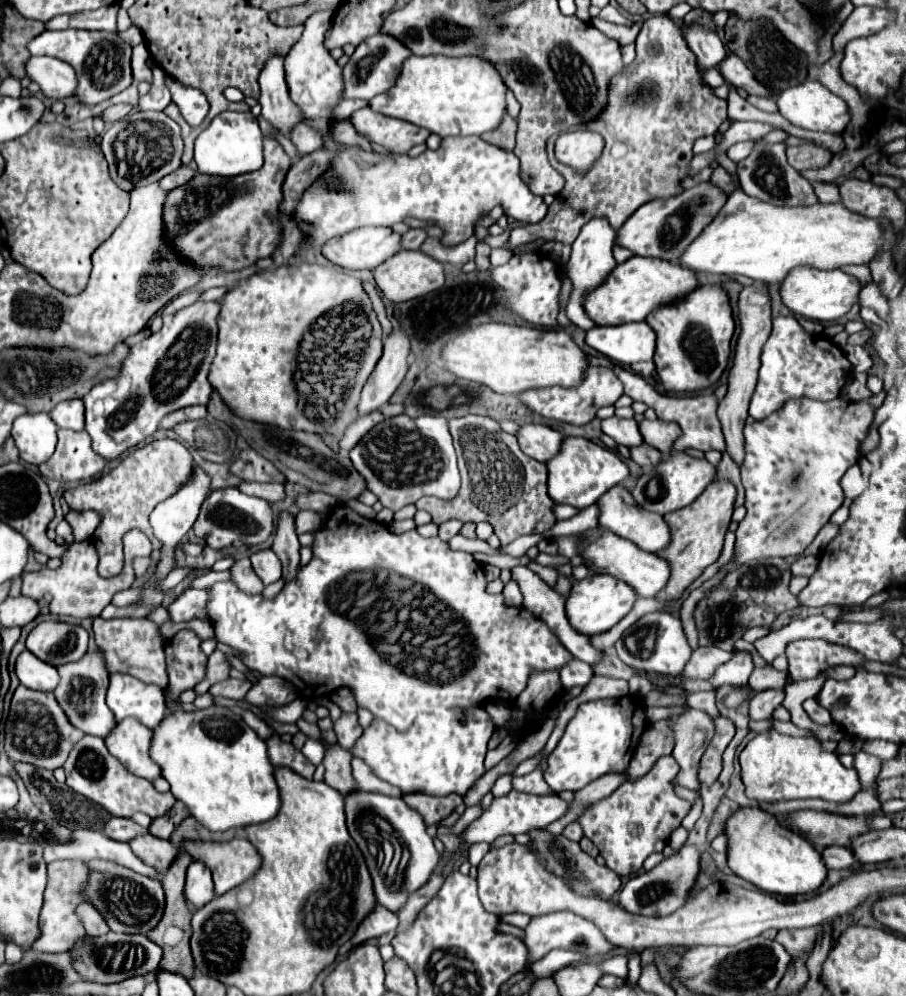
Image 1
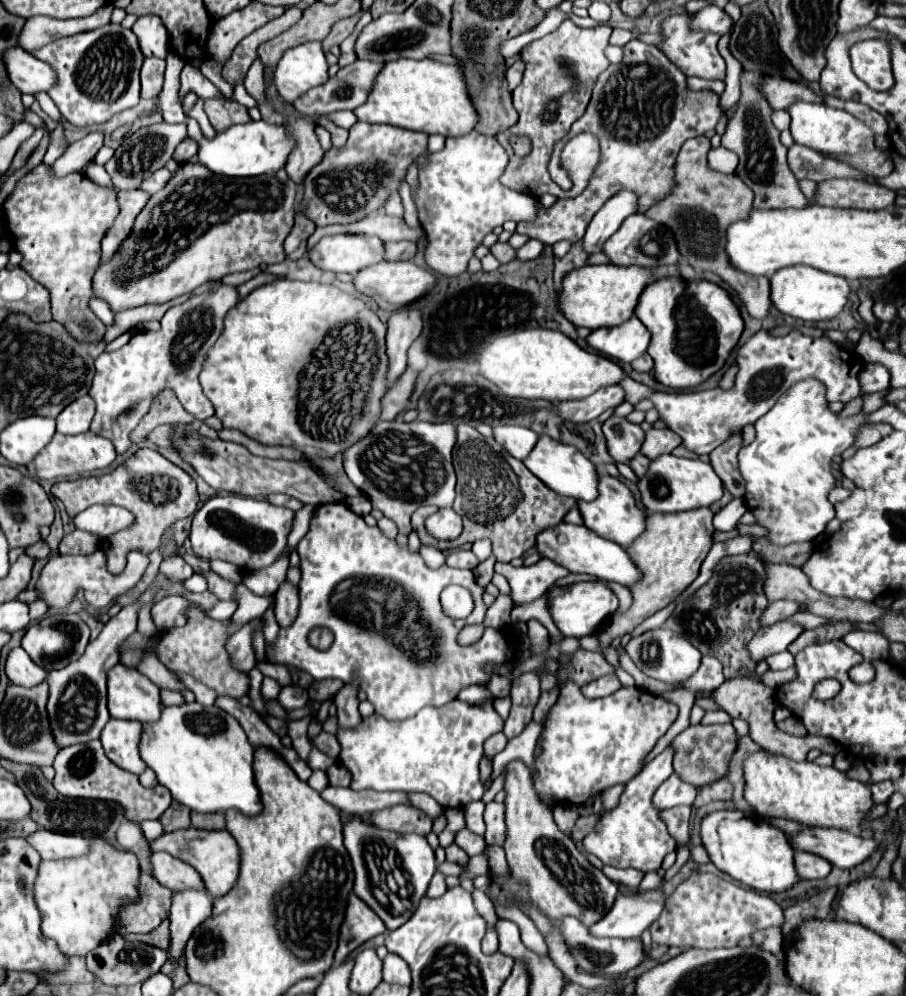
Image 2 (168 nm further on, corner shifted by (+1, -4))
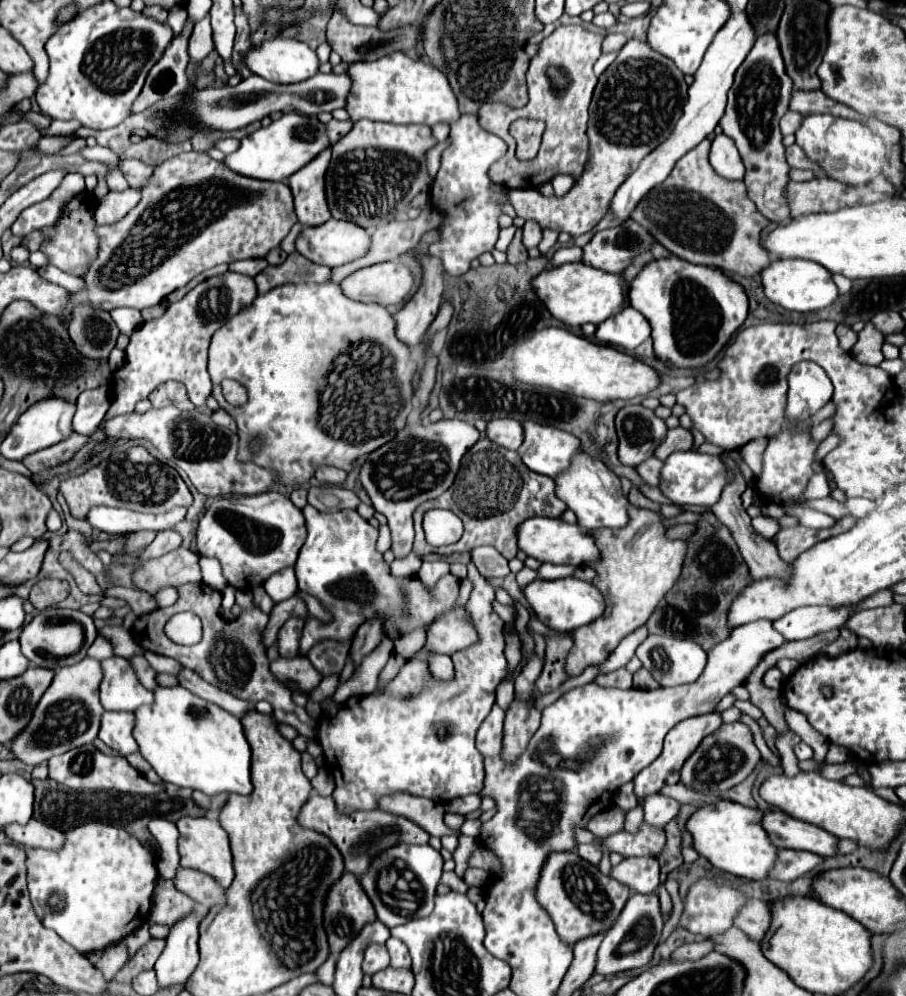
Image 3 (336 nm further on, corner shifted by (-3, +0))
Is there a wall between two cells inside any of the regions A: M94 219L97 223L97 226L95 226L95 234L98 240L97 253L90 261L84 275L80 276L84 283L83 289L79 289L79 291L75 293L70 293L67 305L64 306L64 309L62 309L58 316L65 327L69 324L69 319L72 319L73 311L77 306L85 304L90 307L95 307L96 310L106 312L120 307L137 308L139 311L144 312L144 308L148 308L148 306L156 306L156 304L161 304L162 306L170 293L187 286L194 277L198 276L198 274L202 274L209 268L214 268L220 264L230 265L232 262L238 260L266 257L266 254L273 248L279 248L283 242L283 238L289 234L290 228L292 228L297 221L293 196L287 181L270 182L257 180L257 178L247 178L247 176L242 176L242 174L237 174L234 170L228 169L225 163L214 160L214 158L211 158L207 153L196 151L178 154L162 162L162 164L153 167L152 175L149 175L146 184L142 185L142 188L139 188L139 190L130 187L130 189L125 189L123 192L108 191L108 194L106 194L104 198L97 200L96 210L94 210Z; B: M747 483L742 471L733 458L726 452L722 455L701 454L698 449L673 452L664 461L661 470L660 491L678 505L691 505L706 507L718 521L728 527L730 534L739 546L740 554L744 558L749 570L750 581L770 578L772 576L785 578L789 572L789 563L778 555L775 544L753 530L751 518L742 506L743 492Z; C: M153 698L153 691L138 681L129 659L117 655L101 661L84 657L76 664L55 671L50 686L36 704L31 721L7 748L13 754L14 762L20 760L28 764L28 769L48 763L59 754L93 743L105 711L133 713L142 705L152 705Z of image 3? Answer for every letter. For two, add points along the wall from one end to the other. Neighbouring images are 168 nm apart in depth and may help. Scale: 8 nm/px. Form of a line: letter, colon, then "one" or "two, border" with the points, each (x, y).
A: two, border (139, 190), (139, 199), (120, 219), (112, 224), (97, 225)
B: two, border (721, 455), (723, 462), (729, 470), (730, 479), (723, 487), (717, 501), (708, 509)
C: two, border (101, 661), (102, 677), (98, 686), (98, 697), (104, 711)

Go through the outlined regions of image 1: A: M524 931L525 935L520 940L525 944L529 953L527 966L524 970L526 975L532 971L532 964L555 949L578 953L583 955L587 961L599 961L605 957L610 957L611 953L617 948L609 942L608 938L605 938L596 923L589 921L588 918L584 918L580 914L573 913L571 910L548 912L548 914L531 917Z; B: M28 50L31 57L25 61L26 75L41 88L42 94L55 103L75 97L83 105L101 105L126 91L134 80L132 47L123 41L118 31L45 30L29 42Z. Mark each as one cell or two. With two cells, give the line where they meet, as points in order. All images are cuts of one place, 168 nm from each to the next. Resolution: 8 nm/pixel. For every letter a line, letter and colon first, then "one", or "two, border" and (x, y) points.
A: one
B: two, border (31, 56), (50, 55), (65, 61), (76, 76), (73, 96)

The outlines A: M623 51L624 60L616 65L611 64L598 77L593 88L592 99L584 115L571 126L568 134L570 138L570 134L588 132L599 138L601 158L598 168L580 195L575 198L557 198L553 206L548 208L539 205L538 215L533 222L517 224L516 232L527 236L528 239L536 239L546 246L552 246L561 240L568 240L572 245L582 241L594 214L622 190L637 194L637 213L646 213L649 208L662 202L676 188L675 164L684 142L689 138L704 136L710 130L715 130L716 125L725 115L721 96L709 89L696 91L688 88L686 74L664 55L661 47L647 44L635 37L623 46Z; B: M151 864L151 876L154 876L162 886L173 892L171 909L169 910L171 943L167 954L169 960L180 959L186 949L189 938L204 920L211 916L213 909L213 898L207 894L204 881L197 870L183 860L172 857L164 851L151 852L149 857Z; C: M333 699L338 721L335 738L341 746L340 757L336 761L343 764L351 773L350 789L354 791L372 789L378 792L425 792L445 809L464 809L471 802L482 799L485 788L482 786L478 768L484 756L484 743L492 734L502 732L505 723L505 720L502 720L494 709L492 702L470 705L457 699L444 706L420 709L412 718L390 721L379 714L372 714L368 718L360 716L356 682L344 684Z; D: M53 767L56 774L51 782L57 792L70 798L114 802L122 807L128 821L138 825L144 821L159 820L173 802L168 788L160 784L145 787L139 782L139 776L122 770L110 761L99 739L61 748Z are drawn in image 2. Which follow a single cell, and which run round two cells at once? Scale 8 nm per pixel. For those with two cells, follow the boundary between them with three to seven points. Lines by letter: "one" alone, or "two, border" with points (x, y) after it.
A: one
B: two, border (204, 889), (186, 888), (173, 893)
C: two, border (363, 718), (356, 727), (338, 727)
D: one

